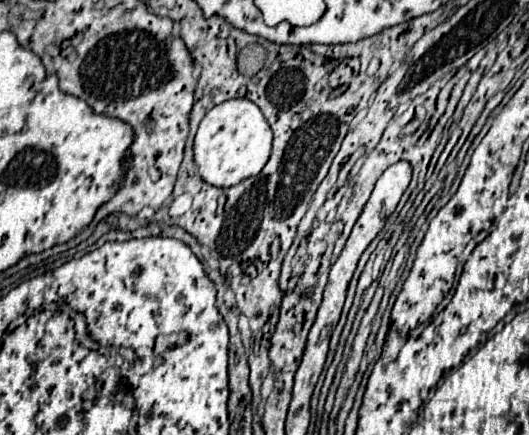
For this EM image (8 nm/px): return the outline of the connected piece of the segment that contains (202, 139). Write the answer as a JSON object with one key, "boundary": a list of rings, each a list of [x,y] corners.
{"boundary":[[[236,98],[214,106],[202,118],[194,138],[194,162],[208,184],[230,188],[250,176],[256,176],[268,162],[270,148],[272,130],[260,108],[246,98]]]}

